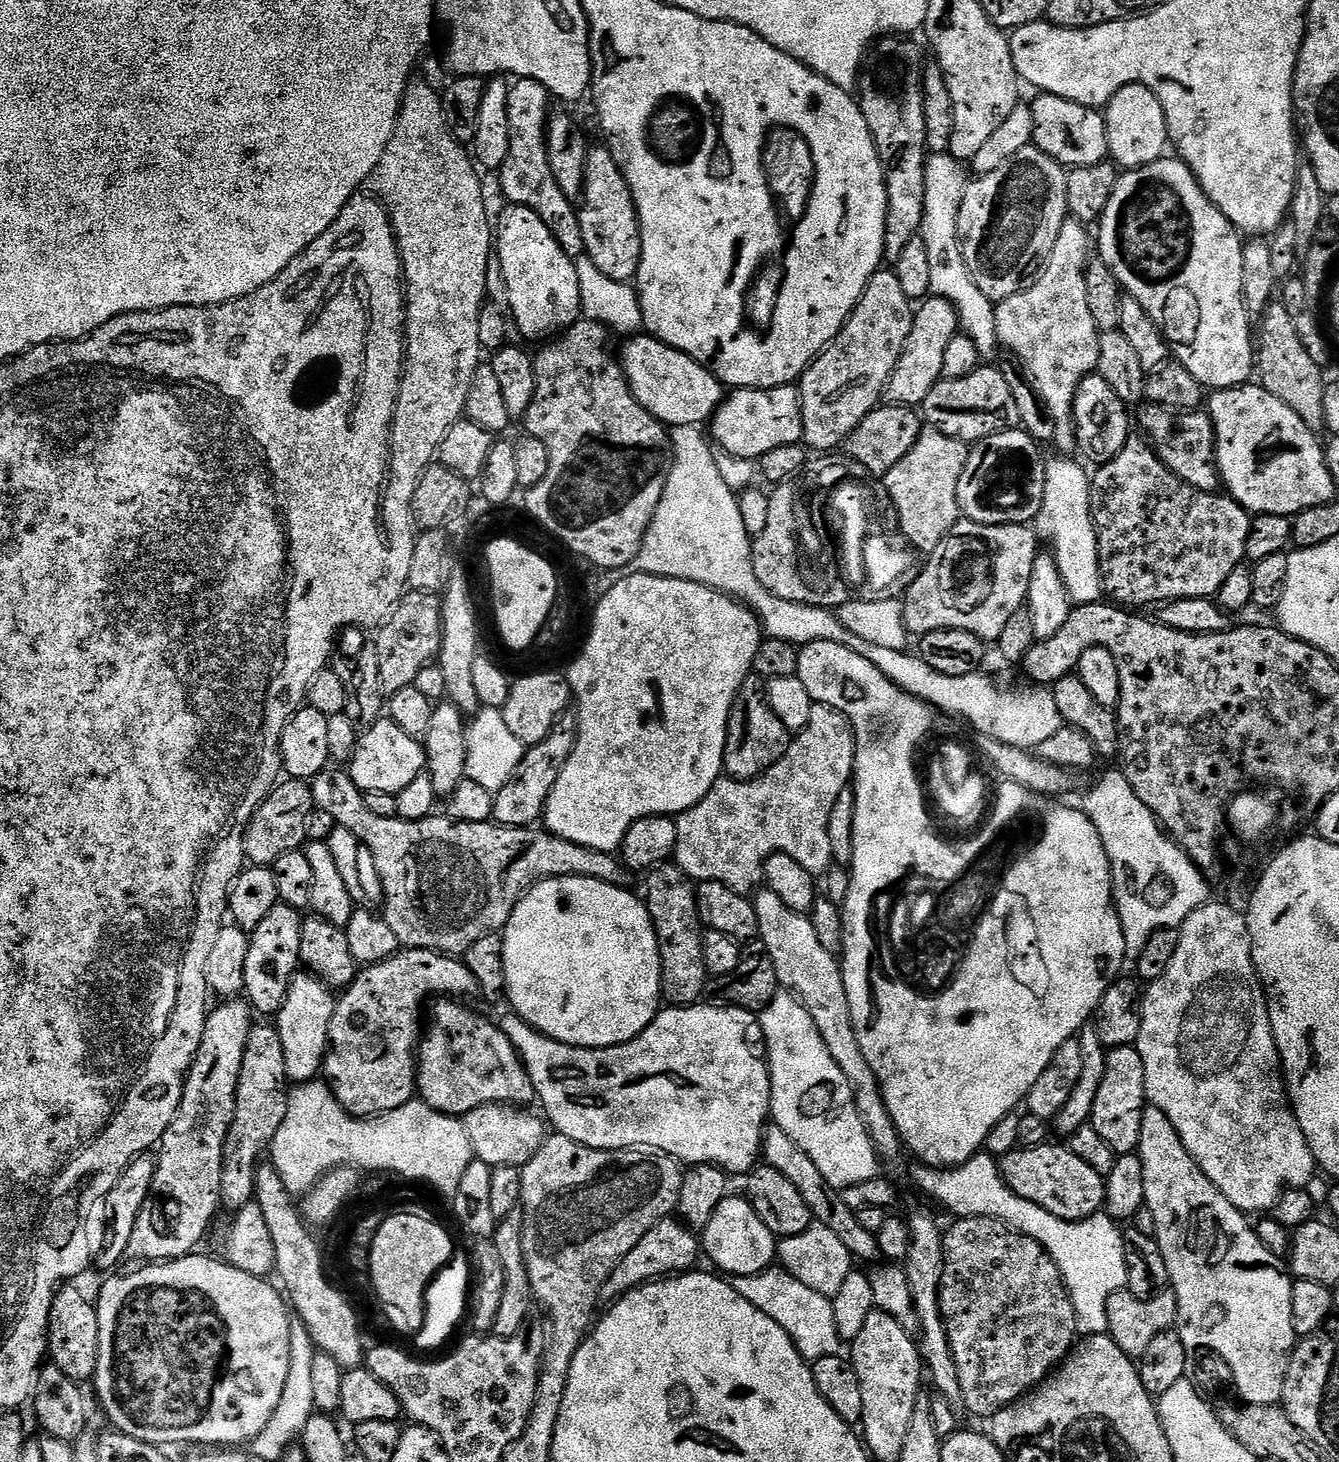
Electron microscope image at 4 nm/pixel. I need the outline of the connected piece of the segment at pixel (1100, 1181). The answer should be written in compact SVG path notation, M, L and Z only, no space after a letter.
M1055 1142L1039 1144L1033 1148L1017 1146L1010 1154L1006 1154L999 1161L1004 1180L1019 1196L1032 1200L1052 1212L1061 1216L1063 1220L1084 1220L1087 1216L1097 1215L1105 1207L1104 1181L1105 1176L1086 1158L1074 1152L1071 1146L1064 1148Z

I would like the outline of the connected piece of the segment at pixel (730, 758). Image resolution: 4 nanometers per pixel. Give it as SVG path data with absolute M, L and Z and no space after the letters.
M756 674L749 676L736 695L736 704L732 707L728 723L728 753L724 755L727 775L738 780L753 780L784 757L793 739L793 733L789 732L782 718L778 718L768 701L765 681Z

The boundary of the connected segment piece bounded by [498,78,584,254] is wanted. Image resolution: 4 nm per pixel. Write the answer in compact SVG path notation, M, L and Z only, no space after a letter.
M517 79L509 92L509 156L498 169L500 184L513 204L525 204L533 208L556 236L569 254L584 252L582 226L573 201L558 186L554 170L548 161L548 117L550 93L536 80Z

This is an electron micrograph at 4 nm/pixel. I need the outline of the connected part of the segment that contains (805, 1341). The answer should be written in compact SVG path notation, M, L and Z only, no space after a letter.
M773 1266L764 1272L743 1277L739 1281L738 1287L751 1304L759 1306L761 1310L773 1316L779 1324L787 1329L805 1360L815 1362L841 1351L842 1341L838 1322L834 1318L834 1306L831 1299L823 1296L818 1290L812 1289L795 1273L780 1266Z

